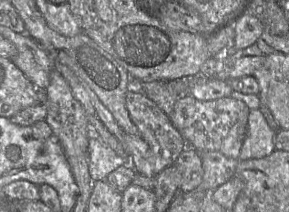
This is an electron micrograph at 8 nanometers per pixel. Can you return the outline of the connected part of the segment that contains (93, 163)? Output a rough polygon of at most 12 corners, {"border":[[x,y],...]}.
{"border":[[96,136],[90,137],[88,167],[93,182],[105,180],[124,164]]}

